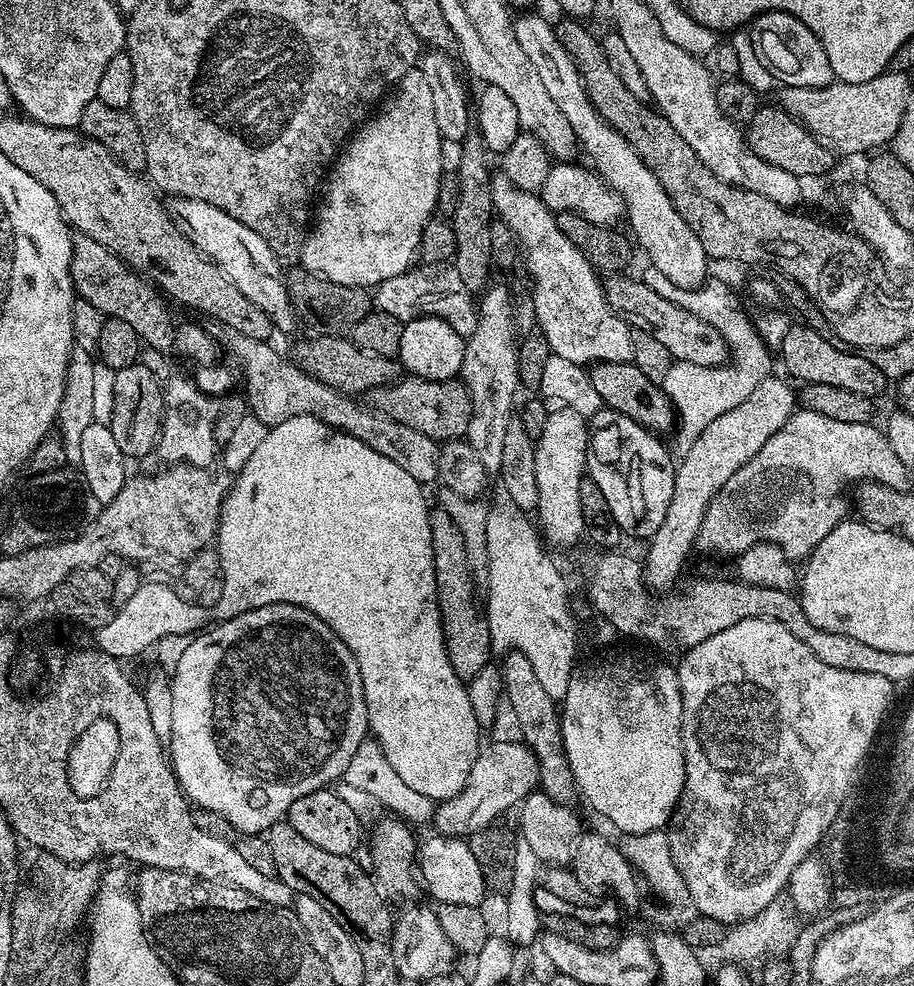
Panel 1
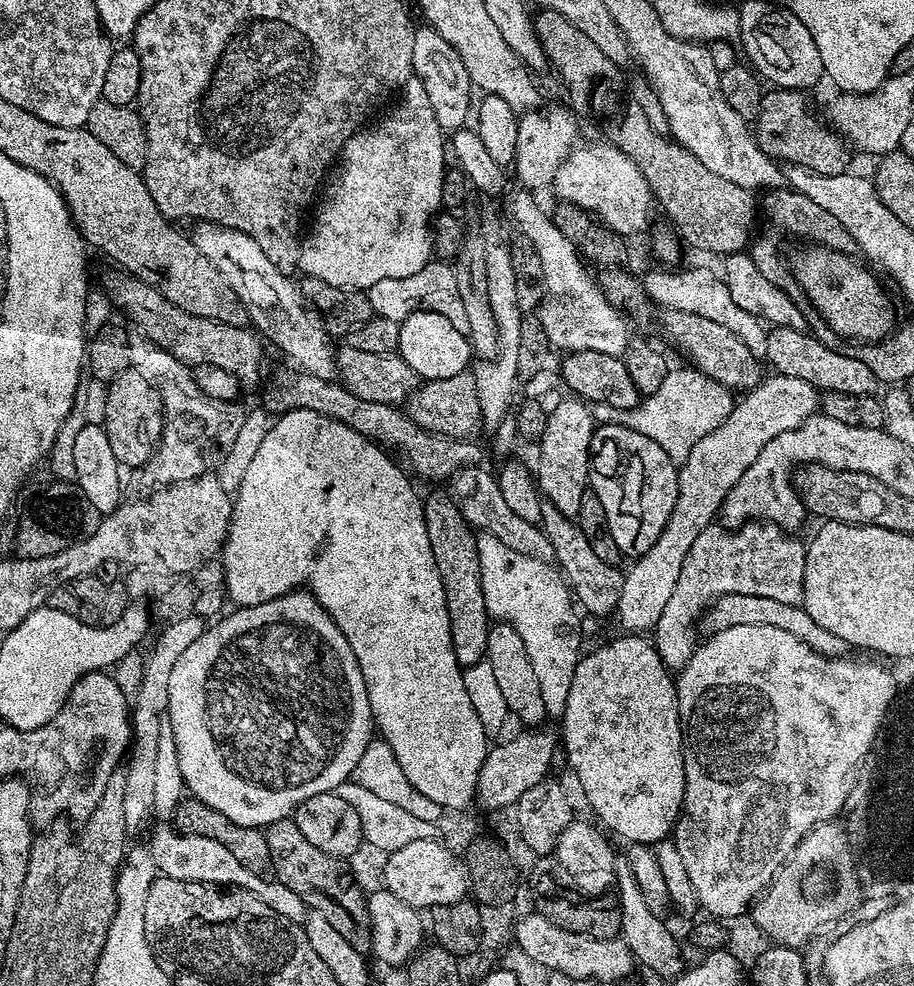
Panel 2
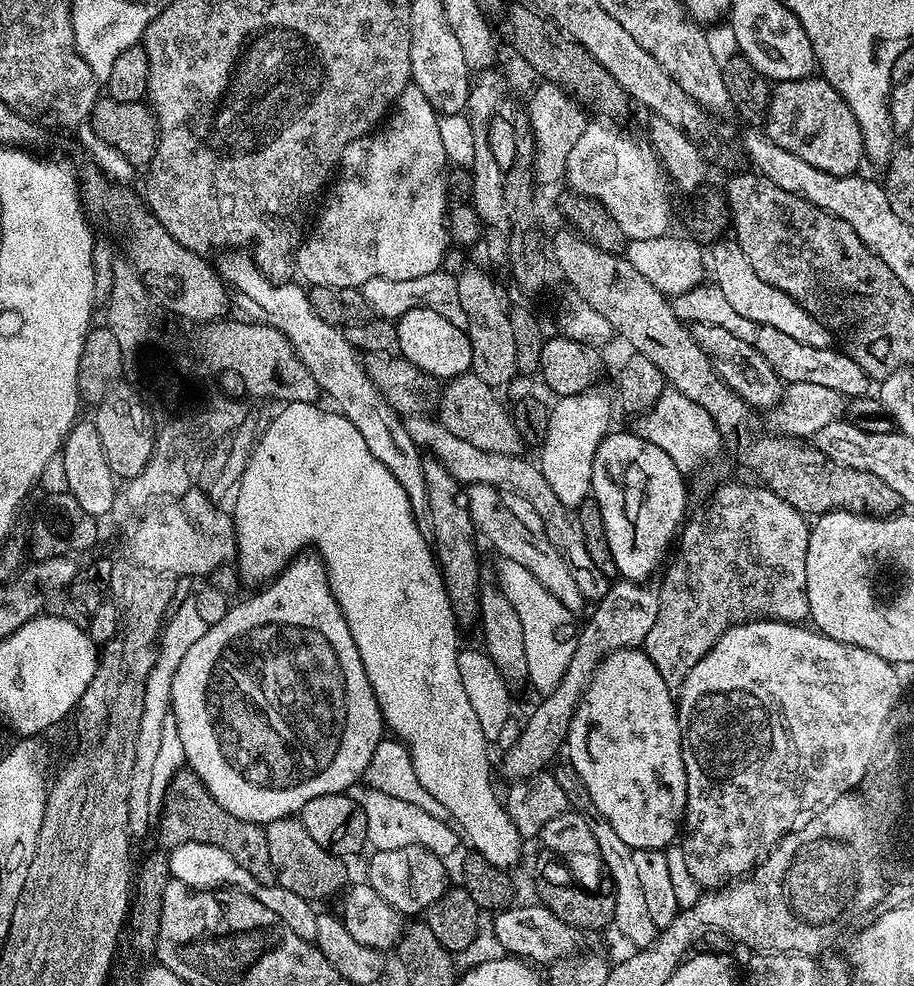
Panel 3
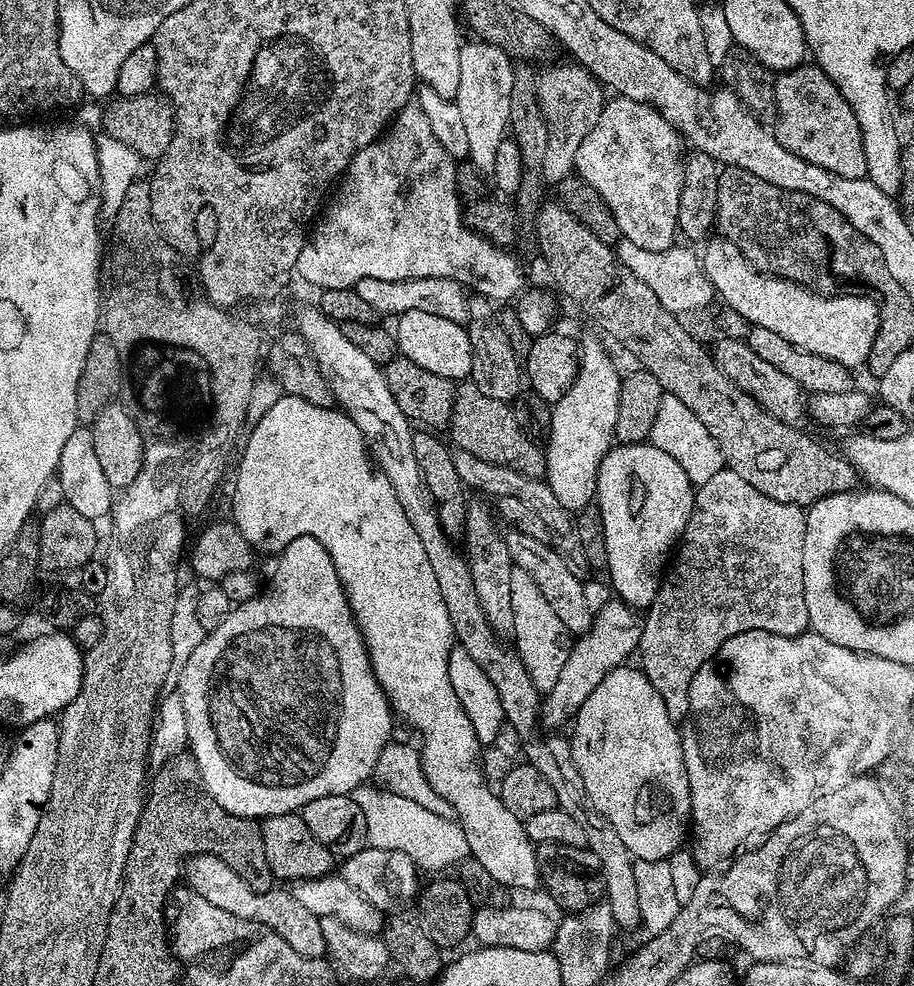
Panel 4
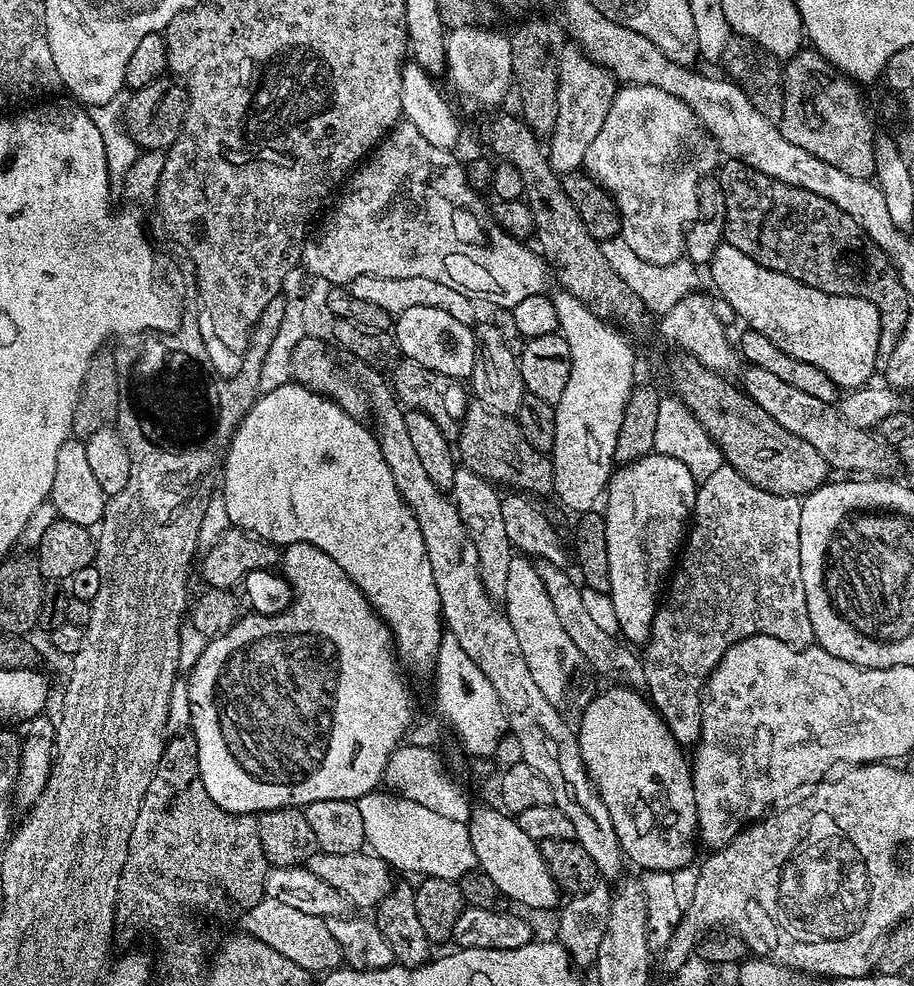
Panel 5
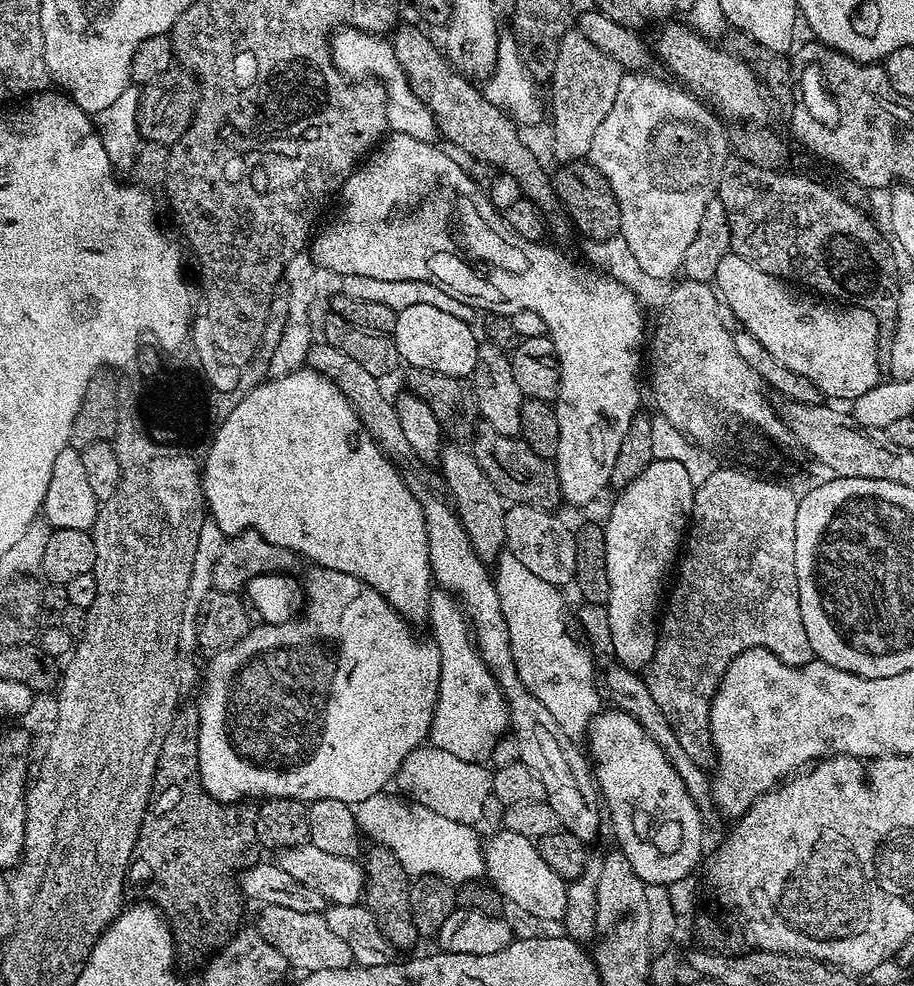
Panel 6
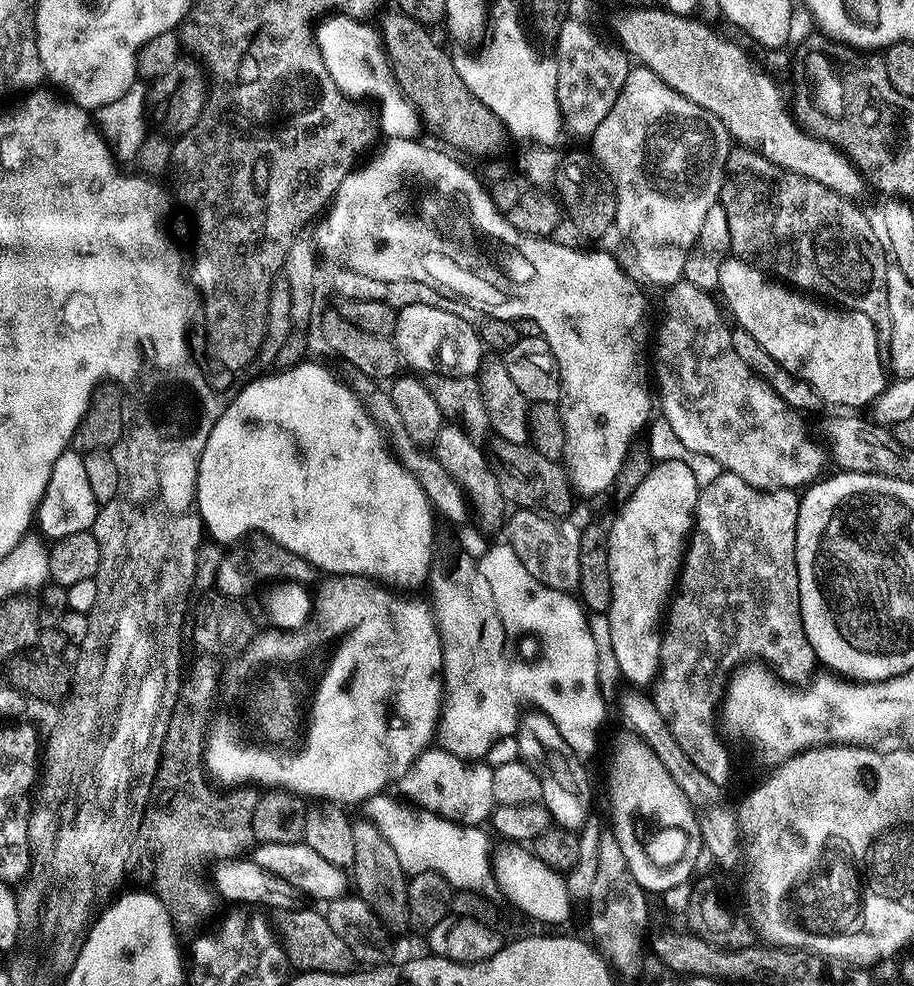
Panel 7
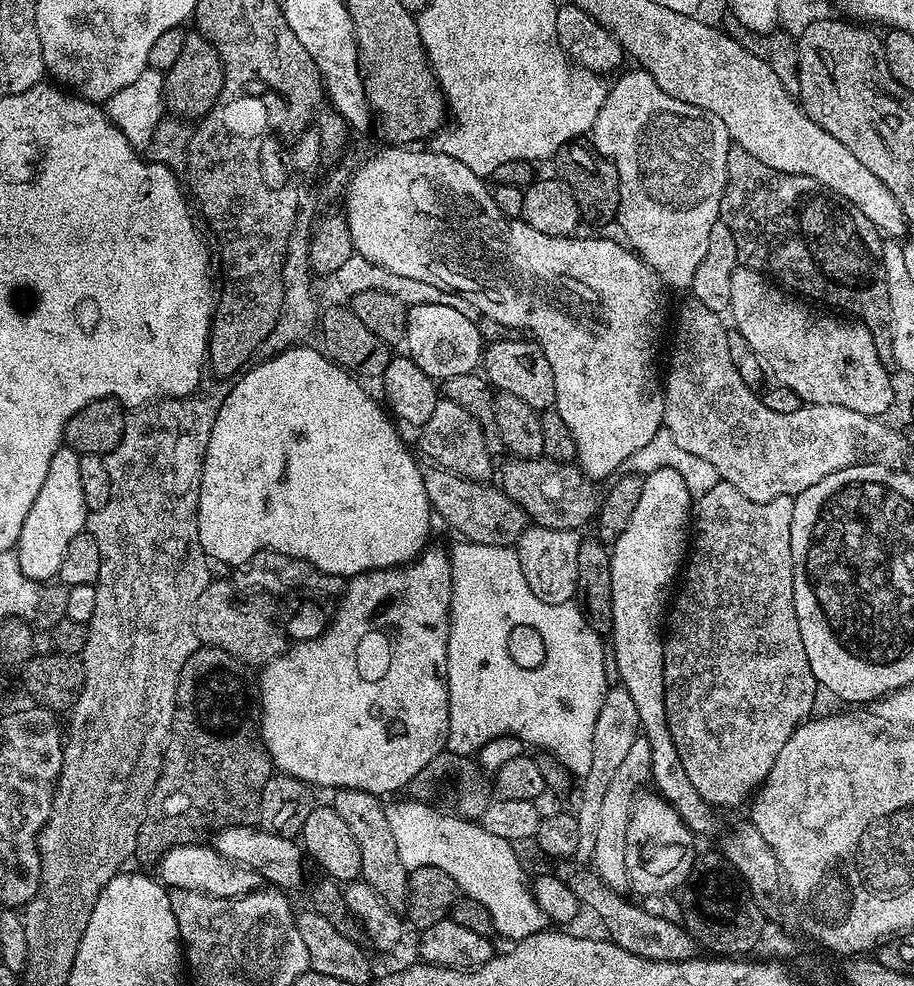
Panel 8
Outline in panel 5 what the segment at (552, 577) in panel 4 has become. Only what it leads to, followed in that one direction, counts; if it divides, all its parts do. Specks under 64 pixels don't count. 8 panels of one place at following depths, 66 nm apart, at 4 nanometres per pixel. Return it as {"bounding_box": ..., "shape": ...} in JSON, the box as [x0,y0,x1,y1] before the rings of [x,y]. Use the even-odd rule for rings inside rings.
{"bounding_box":[539,563,643,685],"shape":[[[541,563],[539,570],[542,582],[546,586],[546,594],[550,594],[550,602],[554,602],[554,614],[558,614],[558,622],[562,622],[562,630],[566,630],[566,635],[570,637],[570,642],[574,642],[574,646],[578,646],[583,661],[586,664],[589,663],[602,679],[608,680],[604,682],[609,685],[643,685],[643,659],[637,653],[635,656],[632,653],[635,651],[631,647],[623,646],[624,648],[619,648],[616,645],[617,637],[615,635],[613,635],[614,637],[608,636],[607,630],[596,621],[595,614],[588,609],[588,604],[584,601],[585,593],[582,591],[581,585],[575,579],[572,581],[564,573],[566,572],[565,569],[558,565]]]}

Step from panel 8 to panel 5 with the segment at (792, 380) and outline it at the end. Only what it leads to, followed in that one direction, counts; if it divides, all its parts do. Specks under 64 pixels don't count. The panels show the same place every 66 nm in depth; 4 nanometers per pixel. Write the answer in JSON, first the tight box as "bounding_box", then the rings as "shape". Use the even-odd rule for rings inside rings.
{"bounding_box":[706,242,880,389],"shape":[[[727,242],[714,250],[706,271],[712,275],[712,284],[720,291],[721,298],[745,320],[749,329],[764,334],[791,358],[824,371],[837,389],[862,388],[873,379],[875,372],[877,375],[880,315],[874,302],[824,293],[754,262],[738,246]]]}

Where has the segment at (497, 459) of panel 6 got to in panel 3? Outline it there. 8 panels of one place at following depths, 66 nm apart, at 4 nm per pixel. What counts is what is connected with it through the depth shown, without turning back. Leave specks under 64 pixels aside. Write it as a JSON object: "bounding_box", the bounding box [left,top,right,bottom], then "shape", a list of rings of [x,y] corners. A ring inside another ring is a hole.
{"bounding_box":[438,370,522,456],"shape":[[[471,370],[461,376],[453,376],[443,385],[438,405],[440,425],[450,434],[478,446],[478,450],[490,450],[507,456],[518,456],[522,452],[522,441],[512,421],[511,411],[499,400],[494,389],[482,382]]]}

